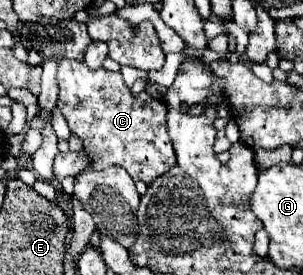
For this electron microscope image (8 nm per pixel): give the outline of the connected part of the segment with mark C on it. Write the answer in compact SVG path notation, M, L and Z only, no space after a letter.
M73 59L59 61L57 83L59 83L57 107L67 119L71 131L83 139L85 149L93 155L93 169L105 169L105 167L117 165L117 167L127 169L127 173L133 179L139 179L151 185L159 175L167 173L175 165L175 151L167 135L167 107L163 99L149 97L147 93L141 93L135 99L129 87L123 83L121 73L89 71L89 67L85 67L83 61L73 61Z

